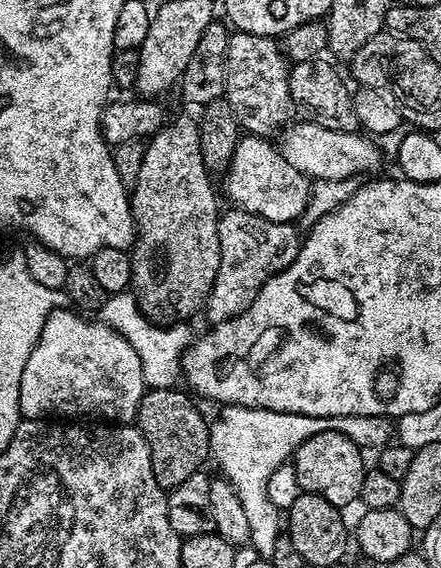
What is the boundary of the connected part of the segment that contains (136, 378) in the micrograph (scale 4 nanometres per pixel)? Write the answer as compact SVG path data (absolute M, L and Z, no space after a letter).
M59 306L43 320L43 329L25 362L25 370L21 370L18 415L28 416L26 419L31 422L39 422L44 418L83 418L79 416L91 416L96 412L107 419L104 421L130 425L135 420L145 391L141 359L133 346L125 342L123 335L102 319L70 311L66 312L63 306Z

